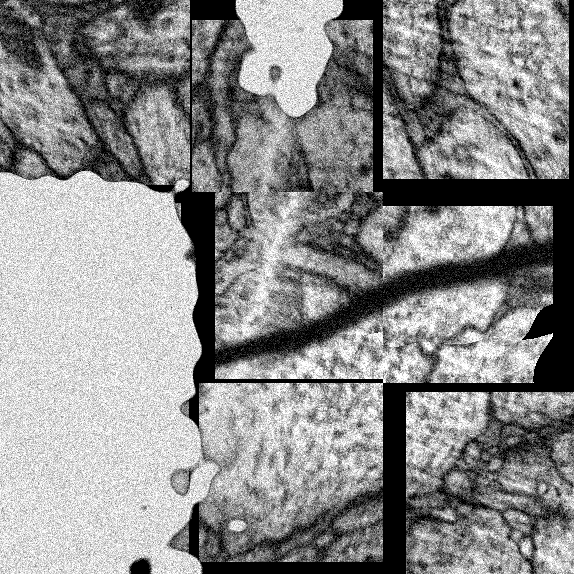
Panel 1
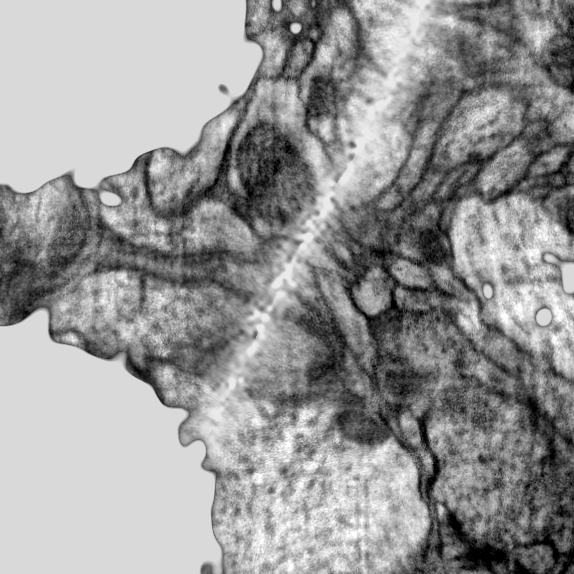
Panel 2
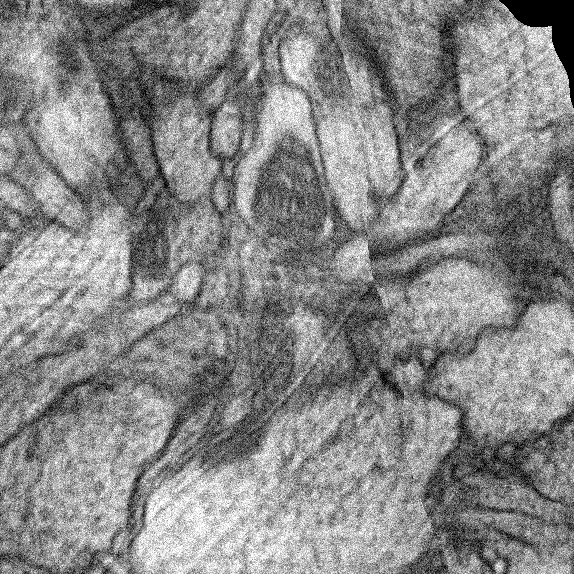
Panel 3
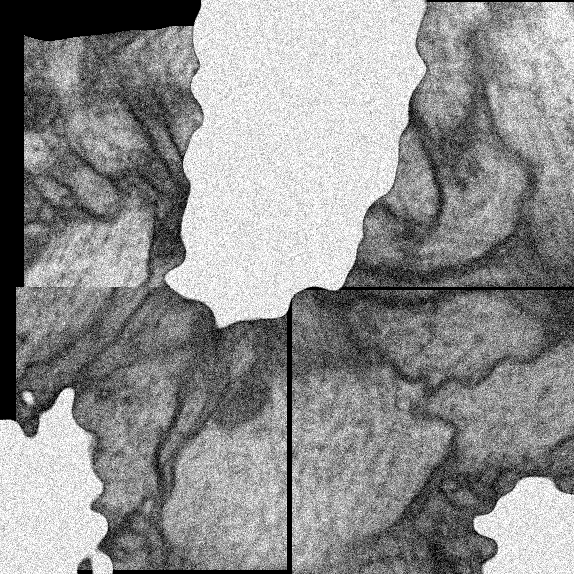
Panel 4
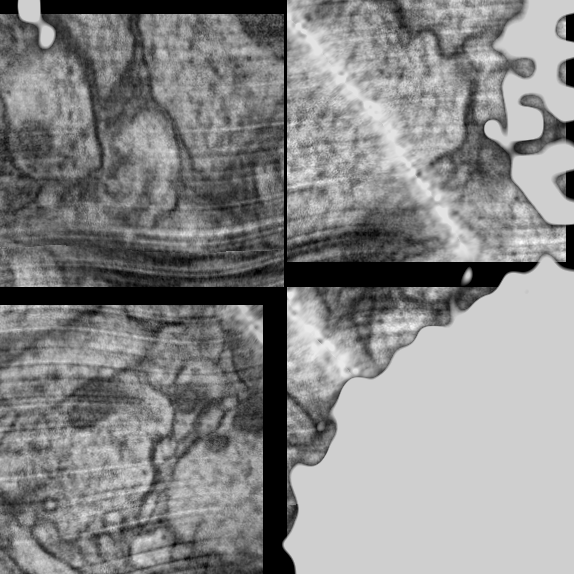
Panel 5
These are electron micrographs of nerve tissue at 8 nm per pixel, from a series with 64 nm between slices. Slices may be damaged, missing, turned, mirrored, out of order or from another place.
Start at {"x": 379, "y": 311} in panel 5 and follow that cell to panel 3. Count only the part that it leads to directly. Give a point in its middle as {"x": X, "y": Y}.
{"x": 183, "y": 136}

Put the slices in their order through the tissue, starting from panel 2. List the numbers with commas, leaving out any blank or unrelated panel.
2, 4, 3, 1, 5

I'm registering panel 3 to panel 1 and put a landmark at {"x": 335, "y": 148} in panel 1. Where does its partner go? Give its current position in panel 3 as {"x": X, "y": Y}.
{"x": 346, "y": 143}

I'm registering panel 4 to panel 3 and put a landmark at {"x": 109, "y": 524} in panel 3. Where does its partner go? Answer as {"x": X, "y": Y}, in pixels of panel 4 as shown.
{"x": 139, "y": 487}

